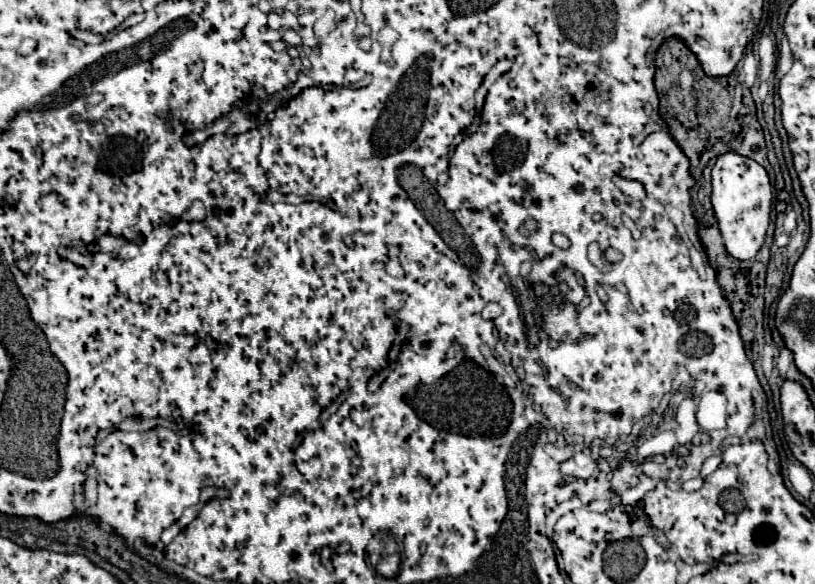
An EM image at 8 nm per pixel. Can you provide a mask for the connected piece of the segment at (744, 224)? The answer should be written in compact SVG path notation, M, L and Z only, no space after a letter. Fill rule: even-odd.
M725 152L713 166L713 194L711 204L719 220L719 230L725 240L727 252L737 260L751 260L765 242L771 216L771 182L767 170L755 160L737 152Z

